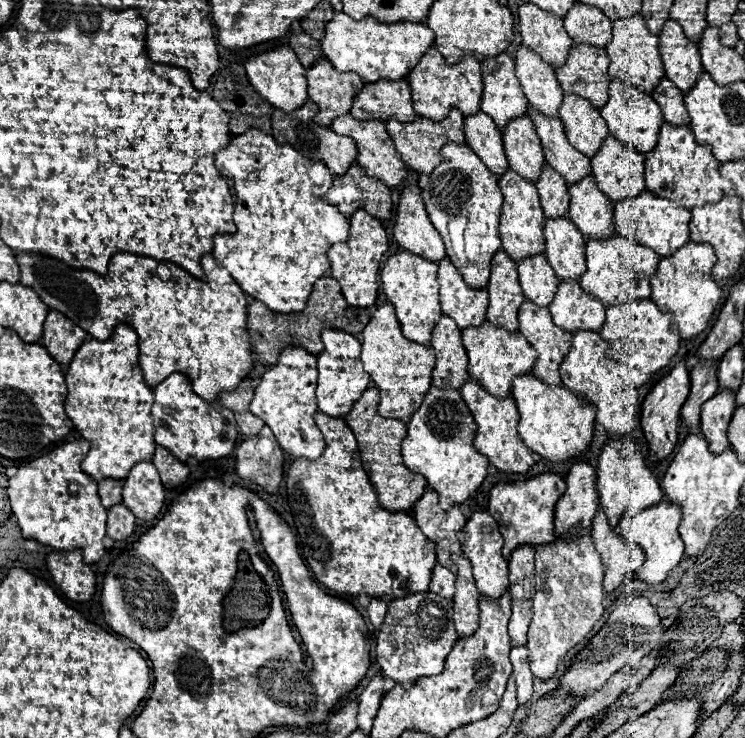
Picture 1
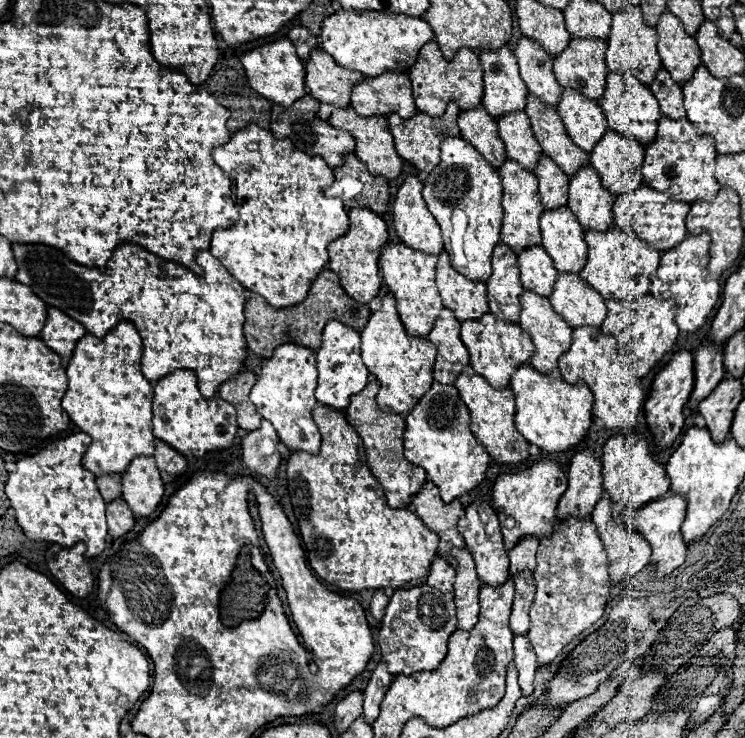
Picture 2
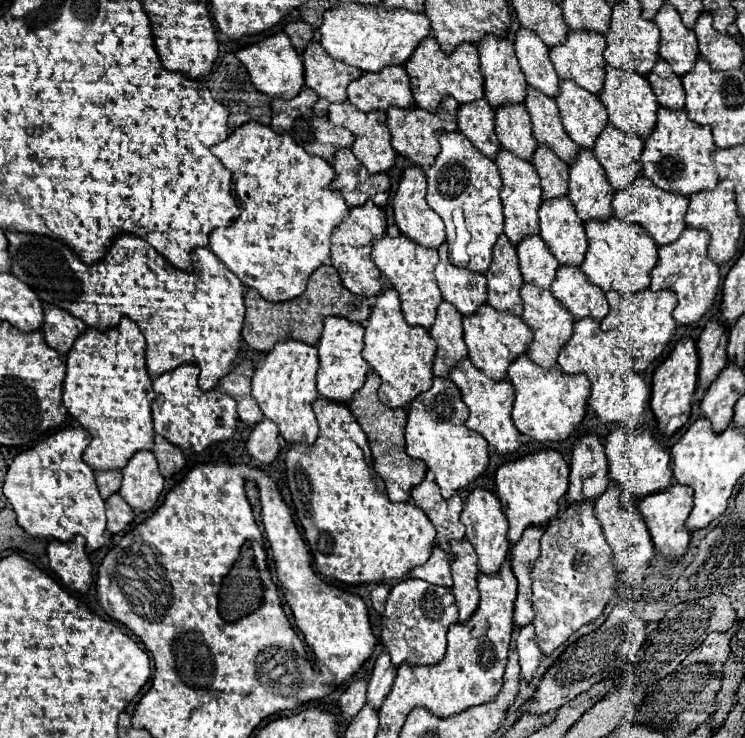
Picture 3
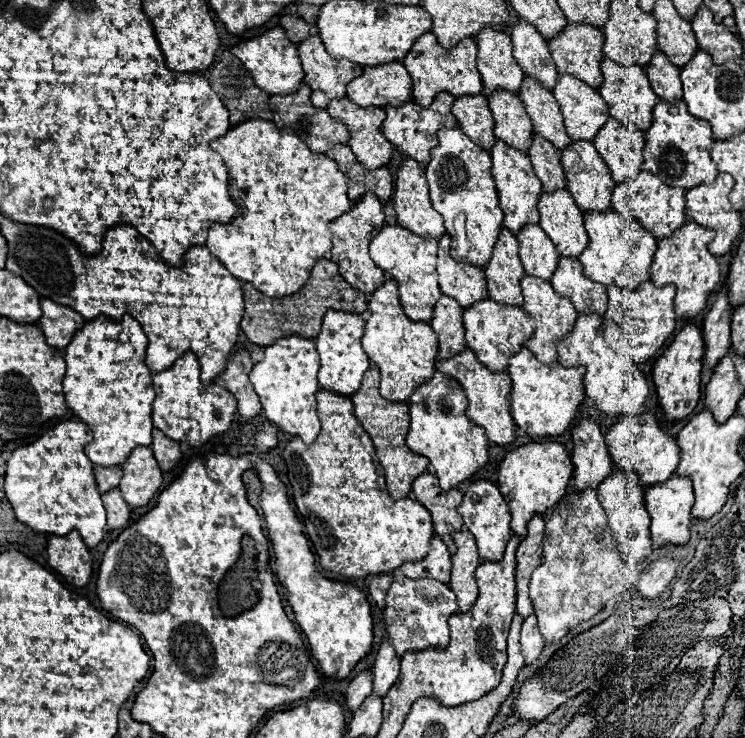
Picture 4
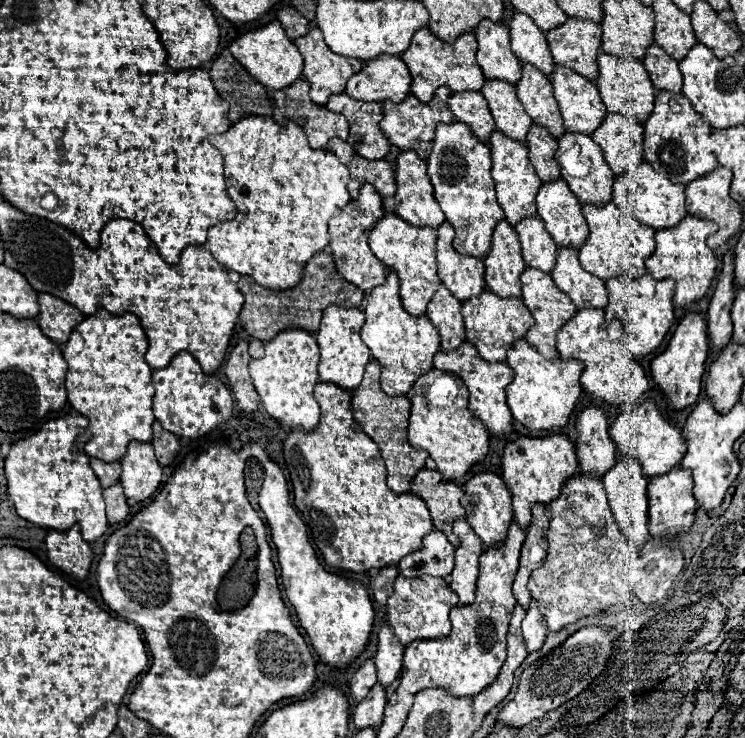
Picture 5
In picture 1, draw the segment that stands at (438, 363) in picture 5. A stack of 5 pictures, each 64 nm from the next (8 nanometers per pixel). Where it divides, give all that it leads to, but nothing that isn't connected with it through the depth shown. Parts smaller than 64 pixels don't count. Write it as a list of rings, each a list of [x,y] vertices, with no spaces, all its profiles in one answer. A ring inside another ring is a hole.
[[[468,378],[468,382],[460,390],[464,402],[468,404],[474,422],[476,422],[476,438],[474,446],[482,456],[488,458],[488,462],[502,474],[516,474],[516,476],[530,476],[534,458],[532,452],[522,444],[522,438],[518,436],[518,410],[512,398],[498,400],[492,394],[488,394],[478,382]]]

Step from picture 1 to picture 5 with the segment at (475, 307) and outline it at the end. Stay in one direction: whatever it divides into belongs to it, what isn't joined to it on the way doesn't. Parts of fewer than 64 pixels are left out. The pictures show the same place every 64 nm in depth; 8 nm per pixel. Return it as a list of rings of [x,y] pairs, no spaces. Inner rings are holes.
[[[444,222],[438,228],[438,276],[440,282],[464,302],[484,292],[484,264],[478,258],[458,254],[452,248],[452,240],[454,228]]]

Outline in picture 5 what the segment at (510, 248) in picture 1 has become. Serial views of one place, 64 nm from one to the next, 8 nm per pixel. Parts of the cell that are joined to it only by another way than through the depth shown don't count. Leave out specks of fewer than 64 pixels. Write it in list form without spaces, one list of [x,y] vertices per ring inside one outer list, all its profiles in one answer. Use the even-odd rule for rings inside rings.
[[[492,132],[490,150],[492,150],[492,178],[496,182],[496,194],[506,214],[506,222],[510,226],[516,226],[518,220],[524,220],[526,216],[536,216],[534,196],[538,194],[538,188],[542,186],[542,182],[528,160],[528,148],[516,140],[502,136],[500,132]]]

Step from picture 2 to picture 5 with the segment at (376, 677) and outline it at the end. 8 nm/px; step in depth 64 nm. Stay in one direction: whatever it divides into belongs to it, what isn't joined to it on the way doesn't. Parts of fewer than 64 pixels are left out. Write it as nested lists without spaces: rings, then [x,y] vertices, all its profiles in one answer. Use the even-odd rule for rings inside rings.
[[[388,624],[382,626],[378,634],[378,652],[374,662],[378,670],[378,684],[382,684],[384,688],[398,678],[398,672],[402,666],[402,654],[404,654],[404,648],[398,644],[392,628]]]

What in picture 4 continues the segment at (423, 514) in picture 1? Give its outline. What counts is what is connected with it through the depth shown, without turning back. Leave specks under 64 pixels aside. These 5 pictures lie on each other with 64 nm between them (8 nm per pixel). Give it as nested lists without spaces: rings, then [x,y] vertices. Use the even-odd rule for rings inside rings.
[[[422,474],[412,484],[414,498],[428,508],[434,520],[436,534],[444,540],[444,544],[454,552],[452,534],[462,530],[462,518],[458,514],[458,506],[462,502],[462,494],[454,488],[448,494],[444,494],[438,486],[438,478],[432,474]]]

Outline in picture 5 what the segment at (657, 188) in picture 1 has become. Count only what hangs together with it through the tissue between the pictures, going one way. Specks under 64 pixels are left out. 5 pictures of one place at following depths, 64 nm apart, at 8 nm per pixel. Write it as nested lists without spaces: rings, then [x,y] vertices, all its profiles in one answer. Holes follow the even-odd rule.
[[[658,92],[654,112],[644,126],[644,160],[650,162],[656,172],[670,176],[674,184],[690,184],[690,180],[698,180],[698,176],[706,176],[706,172],[714,172],[714,166],[718,166],[708,148],[710,132],[712,126],[694,112],[682,94]]]

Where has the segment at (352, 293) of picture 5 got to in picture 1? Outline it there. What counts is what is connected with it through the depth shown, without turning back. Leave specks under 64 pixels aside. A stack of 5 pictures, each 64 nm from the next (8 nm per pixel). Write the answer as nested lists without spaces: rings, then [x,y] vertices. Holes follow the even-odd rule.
[[[324,276],[314,284],[312,294],[306,302],[306,308],[302,312],[274,314],[272,310],[266,308],[266,304],[254,300],[248,306],[248,334],[250,334],[252,346],[254,346],[254,354],[258,356],[258,362],[264,364],[264,366],[272,366],[278,360],[278,356],[284,348],[298,348],[300,346],[306,352],[318,356],[324,350],[320,334],[326,328],[338,328],[342,332],[348,332],[348,334],[356,336],[366,328],[370,318],[372,316],[370,316],[368,308],[348,306],[346,300],[340,294],[340,284],[334,278]]]

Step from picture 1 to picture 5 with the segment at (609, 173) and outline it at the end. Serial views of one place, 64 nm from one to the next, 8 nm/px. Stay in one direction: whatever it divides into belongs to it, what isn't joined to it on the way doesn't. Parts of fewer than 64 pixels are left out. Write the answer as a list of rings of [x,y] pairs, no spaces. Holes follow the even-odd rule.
[[[608,114],[602,126],[592,134],[592,140],[602,148],[614,176],[630,172],[642,162],[644,128],[630,116]]]

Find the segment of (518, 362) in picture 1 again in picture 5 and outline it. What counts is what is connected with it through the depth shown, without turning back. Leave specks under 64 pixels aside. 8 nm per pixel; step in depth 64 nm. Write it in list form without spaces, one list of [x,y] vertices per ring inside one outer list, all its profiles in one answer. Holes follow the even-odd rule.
[[[484,290],[478,298],[466,300],[462,304],[462,316],[464,316],[464,324],[466,324],[466,340],[470,344],[474,344],[476,350],[480,352],[480,356],[486,358],[486,362],[490,362],[490,364],[506,362],[506,352],[516,344],[516,340],[524,338],[526,332],[530,330],[530,326],[534,324],[534,318],[522,300],[518,300],[518,298],[504,300],[504,298],[494,296],[488,290]]]

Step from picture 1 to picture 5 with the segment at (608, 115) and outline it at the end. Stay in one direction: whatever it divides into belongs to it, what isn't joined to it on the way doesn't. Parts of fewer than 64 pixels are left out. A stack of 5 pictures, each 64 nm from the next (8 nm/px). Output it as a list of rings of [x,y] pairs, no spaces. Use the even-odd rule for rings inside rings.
[[[598,52],[598,66],[600,66],[600,76],[598,76],[598,90],[600,96],[612,114],[624,114],[624,116],[636,116],[638,122],[644,126],[646,116],[650,116],[656,90],[652,88],[652,82],[642,66],[640,60],[622,60],[604,52]]]

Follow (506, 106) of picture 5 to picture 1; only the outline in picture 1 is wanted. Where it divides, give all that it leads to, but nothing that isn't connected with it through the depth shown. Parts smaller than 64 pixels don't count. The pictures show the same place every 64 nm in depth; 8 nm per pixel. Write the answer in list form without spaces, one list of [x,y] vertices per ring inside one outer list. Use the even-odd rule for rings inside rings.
[[[528,116],[508,122],[504,128],[504,148],[508,164],[524,180],[536,182],[544,164],[544,150]]]

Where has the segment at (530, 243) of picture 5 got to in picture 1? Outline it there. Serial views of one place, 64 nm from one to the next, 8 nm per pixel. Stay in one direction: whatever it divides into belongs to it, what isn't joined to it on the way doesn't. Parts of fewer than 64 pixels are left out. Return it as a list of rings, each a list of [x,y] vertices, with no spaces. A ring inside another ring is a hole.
[[[544,254],[522,260],[518,264],[518,274],[520,274],[520,286],[522,286],[526,300],[542,308],[548,308],[558,288],[558,278],[548,266]]]

